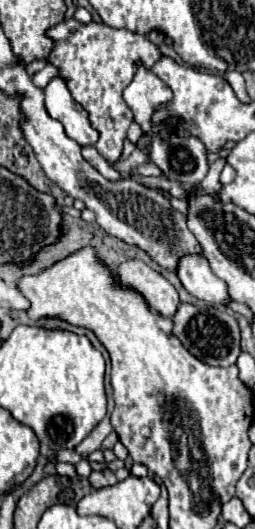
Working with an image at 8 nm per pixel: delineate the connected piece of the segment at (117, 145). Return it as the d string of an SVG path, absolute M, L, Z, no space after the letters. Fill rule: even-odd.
M74 18L48 28L46 36L54 40L48 64L60 70L60 78L66 82L74 100L90 114L90 124L100 134L94 148L114 164L122 154L122 144L126 140L130 120L134 120L132 110L122 98L122 90L128 86L128 80L132 80L132 72L136 72L136 60L144 60L148 68L160 60L162 54L158 46L154 46L146 36L108 28L106 24L96 22L82 24Z

